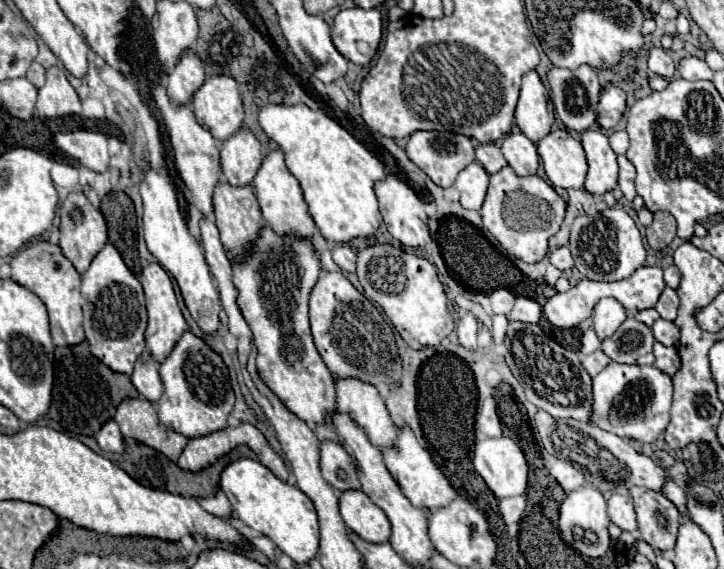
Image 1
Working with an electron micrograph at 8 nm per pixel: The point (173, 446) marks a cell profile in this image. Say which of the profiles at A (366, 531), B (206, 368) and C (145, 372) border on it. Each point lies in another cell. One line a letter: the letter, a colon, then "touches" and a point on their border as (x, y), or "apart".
A: apart
B: touches (168, 427)
C: touches (148, 400)

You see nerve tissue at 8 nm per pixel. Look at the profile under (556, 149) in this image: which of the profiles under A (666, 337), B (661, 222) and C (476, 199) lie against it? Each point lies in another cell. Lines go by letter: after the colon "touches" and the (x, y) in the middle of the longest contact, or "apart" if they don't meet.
A: apart
B: apart
C: apart

